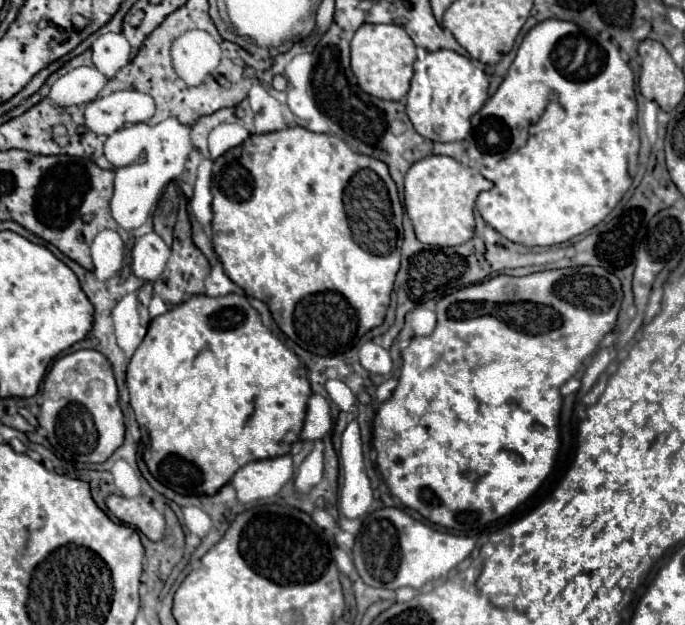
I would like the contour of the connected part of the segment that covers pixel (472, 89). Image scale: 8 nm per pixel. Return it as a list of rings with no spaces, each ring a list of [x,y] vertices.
[[[416,47],[415,74],[407,94],[409,120],[421,136],[433,142],[465,140],[471,130],[469,118],[479,112],[483,102],[489,98],[489,75],[485,72],[485,66],[453,50],[428,51]]]

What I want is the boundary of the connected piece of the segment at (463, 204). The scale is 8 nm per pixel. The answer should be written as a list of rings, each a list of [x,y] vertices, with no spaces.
[[[427,156],[411,164],[405,174],[405,210],[419,242],[431,246],[459,246],[471,240],[475,232],[473,206],[476,206],[479,192],[489,190],[493,184],[469,162],[471,160],[463,165],[449,156]]]

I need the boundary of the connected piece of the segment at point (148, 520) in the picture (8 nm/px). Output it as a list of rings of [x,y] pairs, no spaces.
[[[109,496],[105,500],[107,508],[113,512],[115,518],[119,518],[123,524],[135,526],[141,530],[151,542],[157,542],[163,538],[165,532],[165,518],[161,512],[153,508],[153,504],[143,498],[125,498],[125,496]]]

